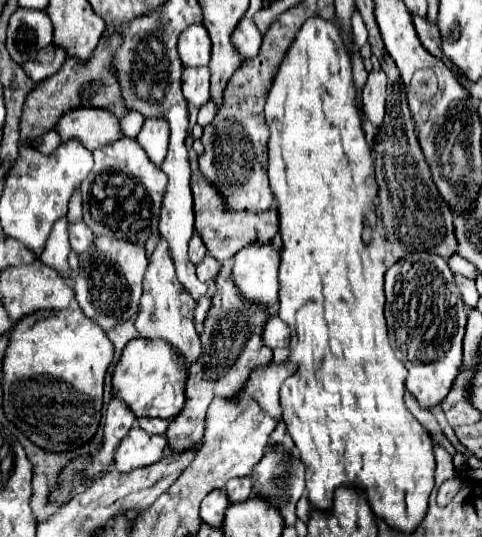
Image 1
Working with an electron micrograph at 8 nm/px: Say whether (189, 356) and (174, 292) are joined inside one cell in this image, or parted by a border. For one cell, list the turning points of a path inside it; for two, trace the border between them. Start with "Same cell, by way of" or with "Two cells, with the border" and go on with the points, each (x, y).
Same cell, by way of (179, 339)

